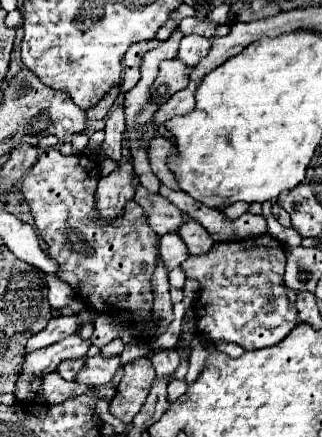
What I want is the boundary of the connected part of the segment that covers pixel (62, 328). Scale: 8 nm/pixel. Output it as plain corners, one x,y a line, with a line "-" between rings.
70,314
70,316
56,316
48,322
48,326
44,330
40,330
38,334
34,334
28,344
26,344
26,352
34,352
34,350
40,350
48,344
54,344
58,340
64,340
66,336
72,336
72,334
78,334
78,324
80,324
80,316
78,314

